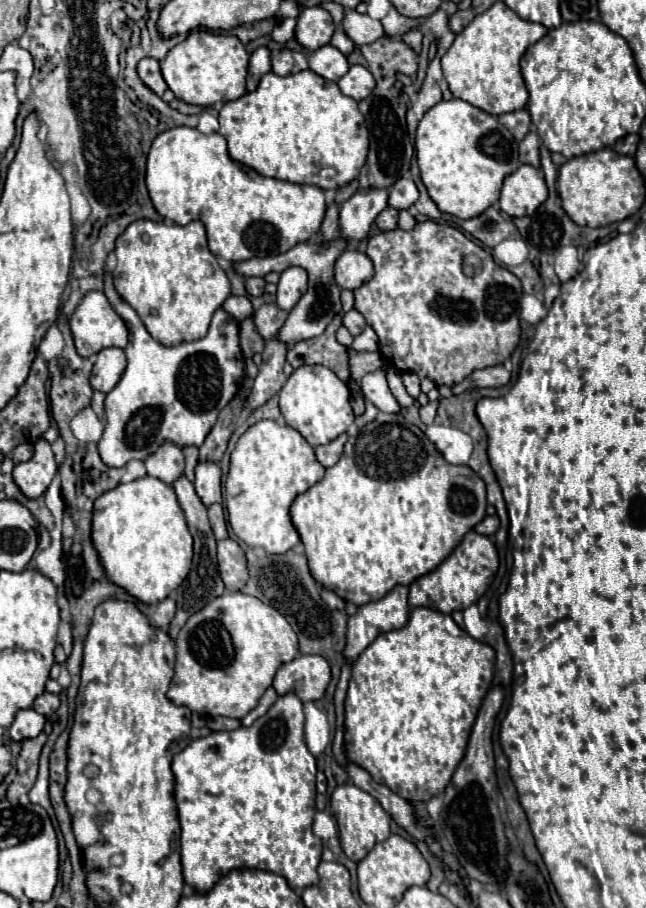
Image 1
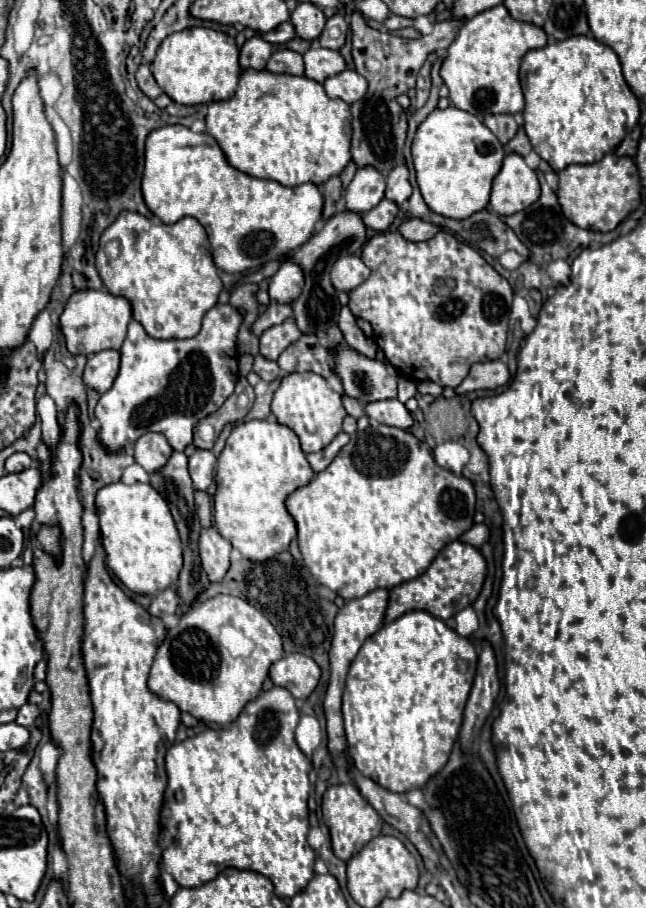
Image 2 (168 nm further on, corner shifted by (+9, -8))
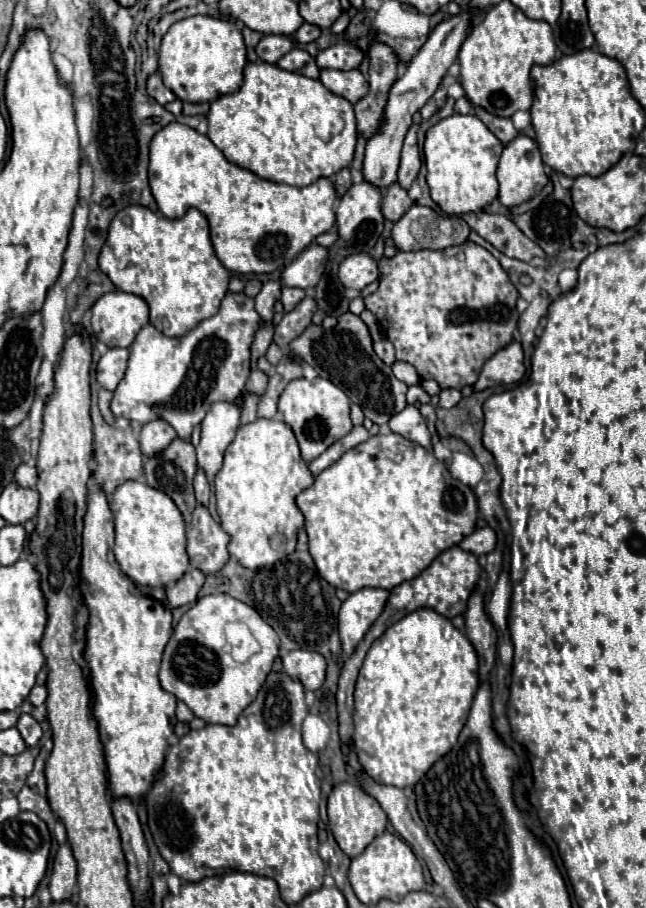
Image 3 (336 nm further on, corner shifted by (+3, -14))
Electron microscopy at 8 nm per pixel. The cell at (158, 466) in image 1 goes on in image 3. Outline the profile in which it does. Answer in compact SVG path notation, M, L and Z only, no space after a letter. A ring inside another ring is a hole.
M163 419L147 423L147 427L141 429L141 437L139 437L141 453L151 457L151 455L163 451L175 437L177 435L175 435L173 427L167 427L167 423L163 423Z

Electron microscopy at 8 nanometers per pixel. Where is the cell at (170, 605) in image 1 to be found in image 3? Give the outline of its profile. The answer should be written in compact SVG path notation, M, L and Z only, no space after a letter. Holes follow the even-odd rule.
M189 569L187 575L183 575L183 579L179 579L175 585L167 587L167 599L165 599L165 607L167 609L177 609L183 605L189 605L197 599L199 589L205 583L205 575L199 569Z

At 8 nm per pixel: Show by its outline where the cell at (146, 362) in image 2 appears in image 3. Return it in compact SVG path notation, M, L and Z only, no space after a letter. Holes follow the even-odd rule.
M227 293L215 317L201 321L193 331L189 331L185 337L179 339L165 337L153 325L145 325L137 333L129 349L131 355L125 377L113 391L113 401L111 401L113 415L117 419L125 417L129 421L135 421L141 427L155 419L165 419L177 431L177 437L181 441L191 441L193 427L205 419L213 403L217 401L233 403L243 393L243 385L249 375L249 347L257 327L259 327L259 313L255 311L255 303L251 297L243 293Z

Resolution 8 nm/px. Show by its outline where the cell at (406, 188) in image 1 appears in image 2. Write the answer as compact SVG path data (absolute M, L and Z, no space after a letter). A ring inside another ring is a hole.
M405 163L395 165L389 175L387 175L387 191L385 197L389 201L395 201L397 205L405 203L411 195L411 185L409 185L409 169Z

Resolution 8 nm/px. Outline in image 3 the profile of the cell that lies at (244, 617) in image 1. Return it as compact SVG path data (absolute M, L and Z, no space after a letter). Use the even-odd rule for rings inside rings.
M207 595L199 599L179 621L175 627L159 671L161 687L183 701L195 717L203 719L205 723L217 723L233 727L237 717L243 713L247 705L251 705L263 687L267 675L275 659L279 657L279 637L271 625L263 621L263 617L249 605L231 595ZM231 621L239 621L247 625L249 633L261 645L261 651L251 655L245 663L233 661L229 653L225 653L225 625Z

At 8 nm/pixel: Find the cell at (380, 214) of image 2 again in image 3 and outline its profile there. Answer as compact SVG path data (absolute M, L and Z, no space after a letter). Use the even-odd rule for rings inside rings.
M393 183L385 193L383 193L383 203L381 203L381 211L383 211L383 217L389 219L391 223L399 221L407 211L409 207L413 205L415 201L407 195L407 191L403 191L399 187L399 183Z

